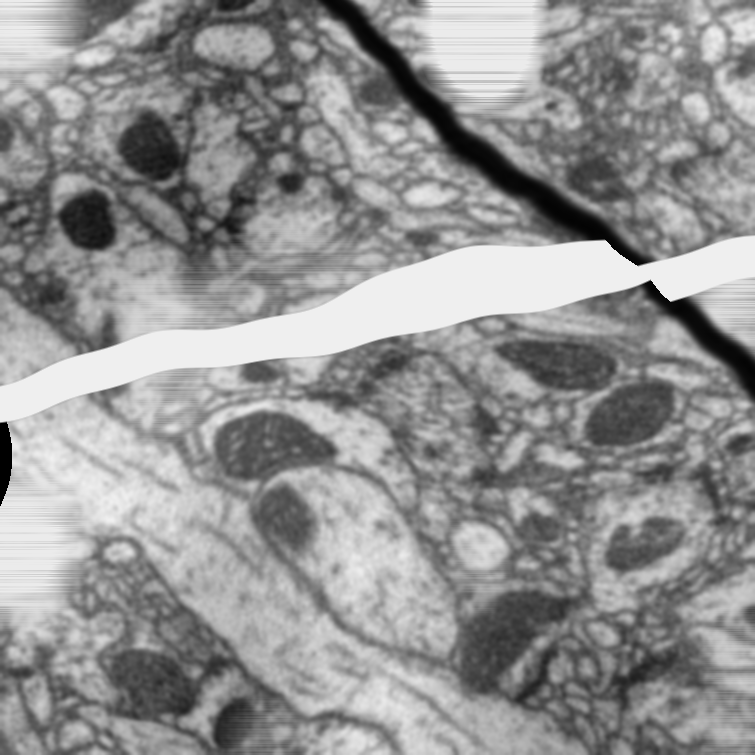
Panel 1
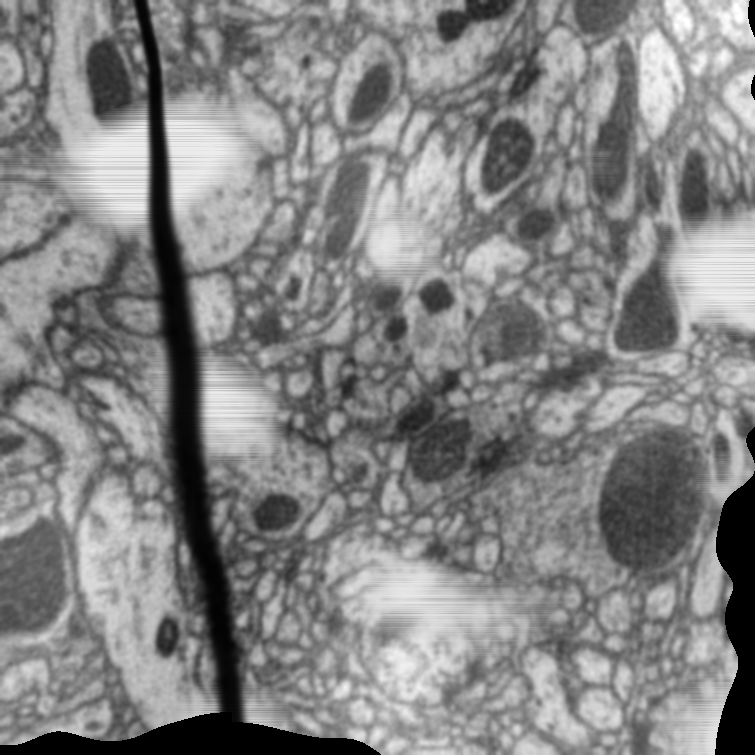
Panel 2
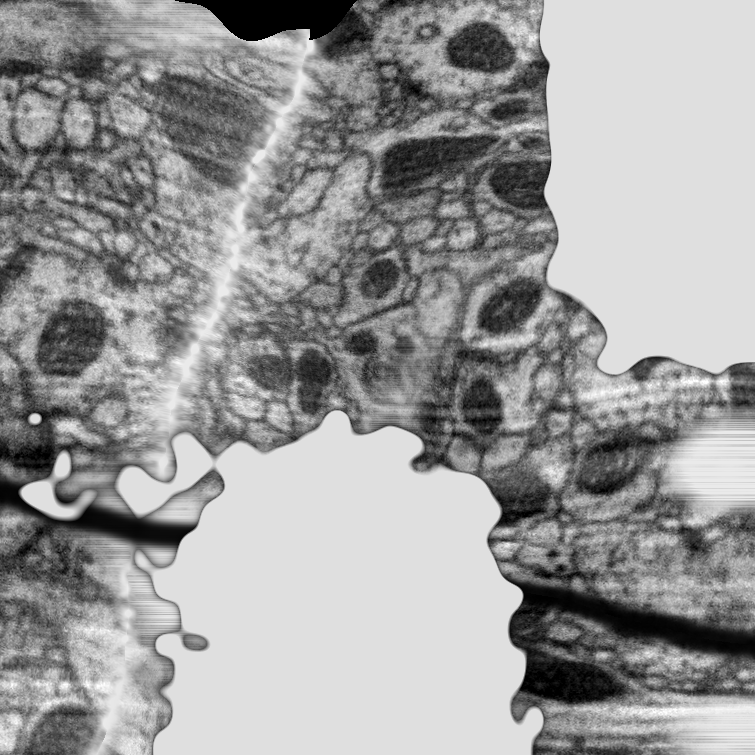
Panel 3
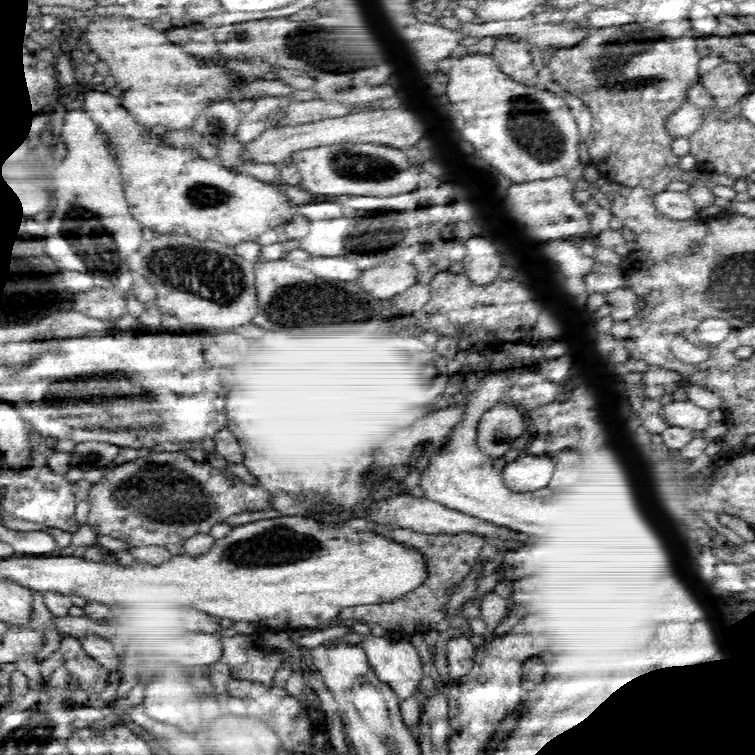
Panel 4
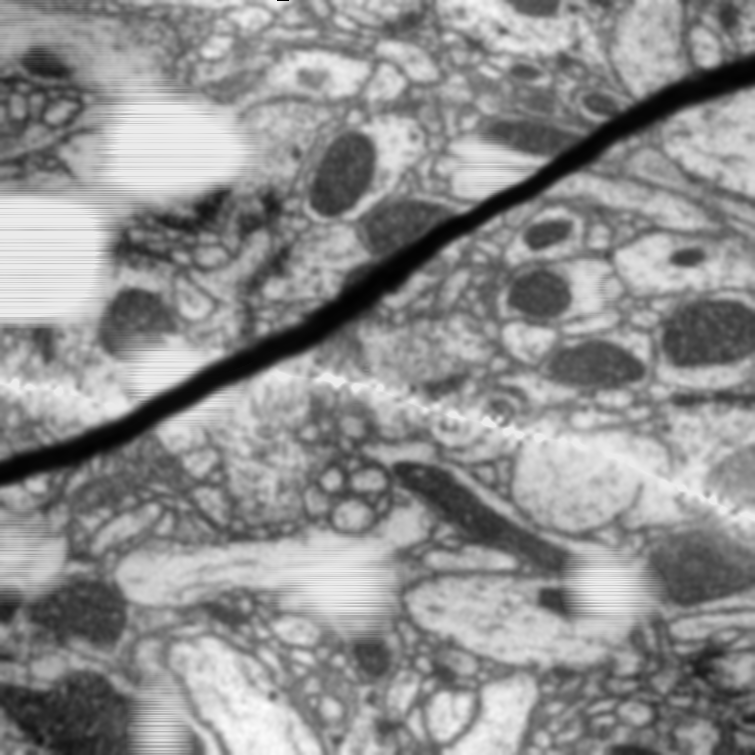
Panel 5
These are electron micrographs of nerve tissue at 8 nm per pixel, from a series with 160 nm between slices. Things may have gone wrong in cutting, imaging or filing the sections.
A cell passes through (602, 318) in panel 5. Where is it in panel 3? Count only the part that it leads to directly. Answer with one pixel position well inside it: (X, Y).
(500, 454)

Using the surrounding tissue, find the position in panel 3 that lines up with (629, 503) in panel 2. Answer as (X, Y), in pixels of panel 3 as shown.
(205, 149)

